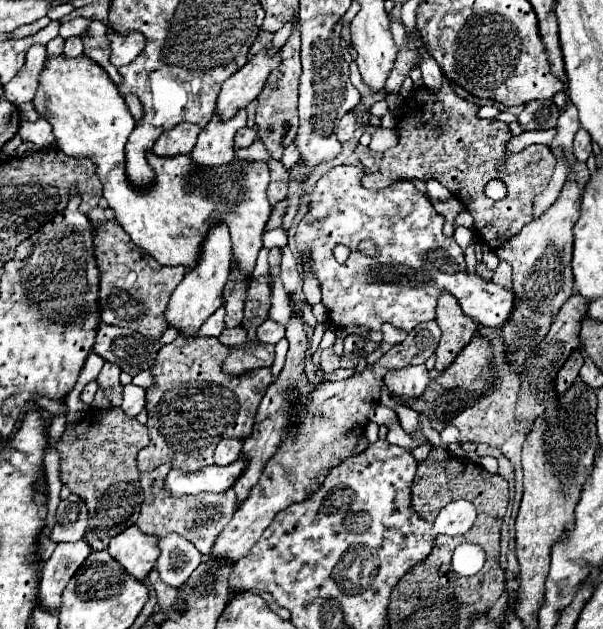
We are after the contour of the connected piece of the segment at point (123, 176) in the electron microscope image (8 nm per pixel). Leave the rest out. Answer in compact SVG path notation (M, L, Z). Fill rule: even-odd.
M63 55L49 59L47 67L41 71L39 89L33 97L33 105L51 123L57 147L65 155L85 157L95 165L95 171L103 181L103 197L107 199L109 207L115 211L115 219L129 233L135 245L139 245L149 255L153 255L161 265L185 265L189 269L195 263L195 257L199 255L199 245L211 221L225 221L231 231L233 257L235 261L239 261L241 269L251 275L257 253L261 249L261 233L271 213L271 205L267 201L267 185L269 185L267 163L233 161L231 167L227 169L191 169L191 159L187 155L157 157L147 151L147 163L155 171L155 181L147 187L135 187L127 179L127 171L125 171L125 141L135 129L135 119L131 117L125 99L121 97L109 75L85 55L77 59L65 59ZM183 177L191 177L191 185L195 185L195 193L191 195L183 193Z

